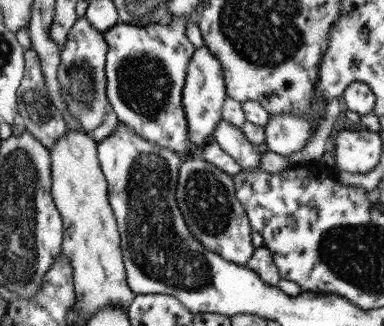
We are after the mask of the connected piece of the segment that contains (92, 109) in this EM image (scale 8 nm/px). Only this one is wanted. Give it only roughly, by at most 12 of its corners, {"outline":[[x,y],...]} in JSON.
{"outline":[[72,25],[58,66],[61,96],[81,128],[106,116],[103,33]]}

